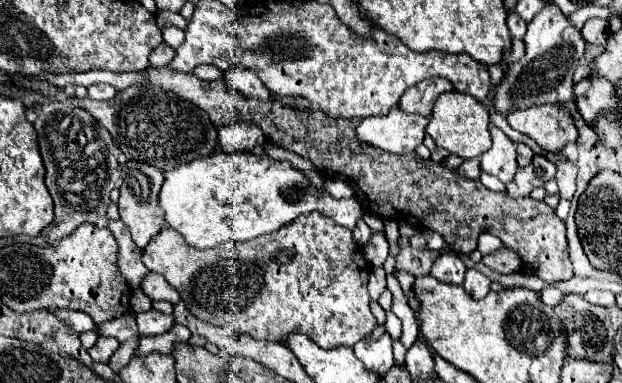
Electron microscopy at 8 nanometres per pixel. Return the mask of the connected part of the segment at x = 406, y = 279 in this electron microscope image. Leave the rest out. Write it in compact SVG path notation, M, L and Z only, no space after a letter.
M397 270L395 272L395 276L397 276L397 280L399 280L399 284L401 284L401 288L405 290L405 294L409 294L407 298L409 298L409 304L411 304L411 308L415 310L415 300L411 300L411 284L413 284L413 276L409 274L409 272L403 272L403 270Z

